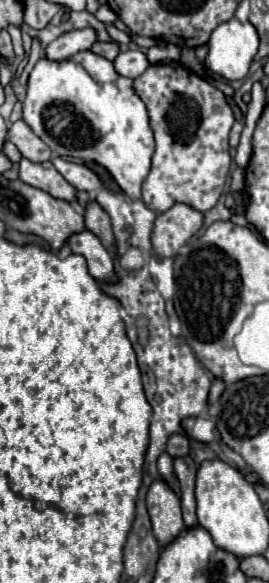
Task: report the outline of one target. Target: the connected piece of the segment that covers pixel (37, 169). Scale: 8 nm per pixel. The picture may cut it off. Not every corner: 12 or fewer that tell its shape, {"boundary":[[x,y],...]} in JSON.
{"boundary":[[20,159],[20,179],[56,199],[76,201],[76,189],[50,161]]}

